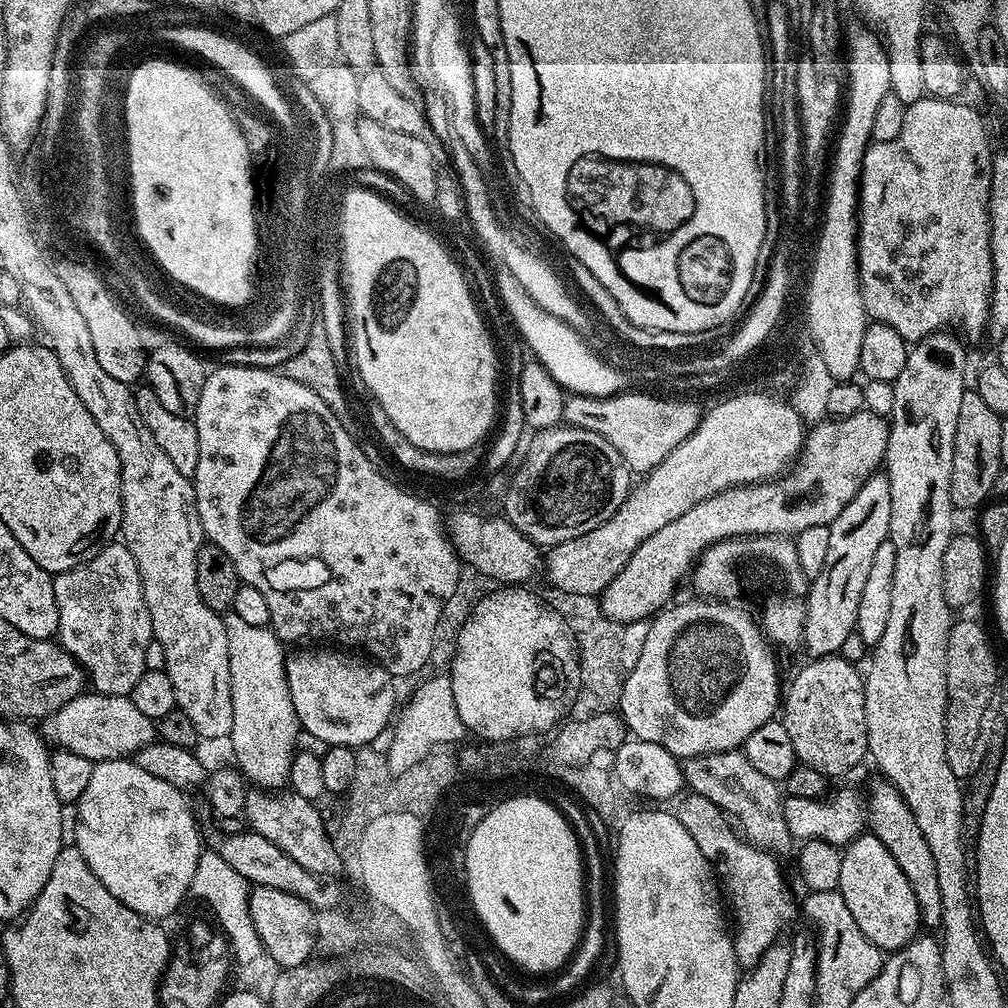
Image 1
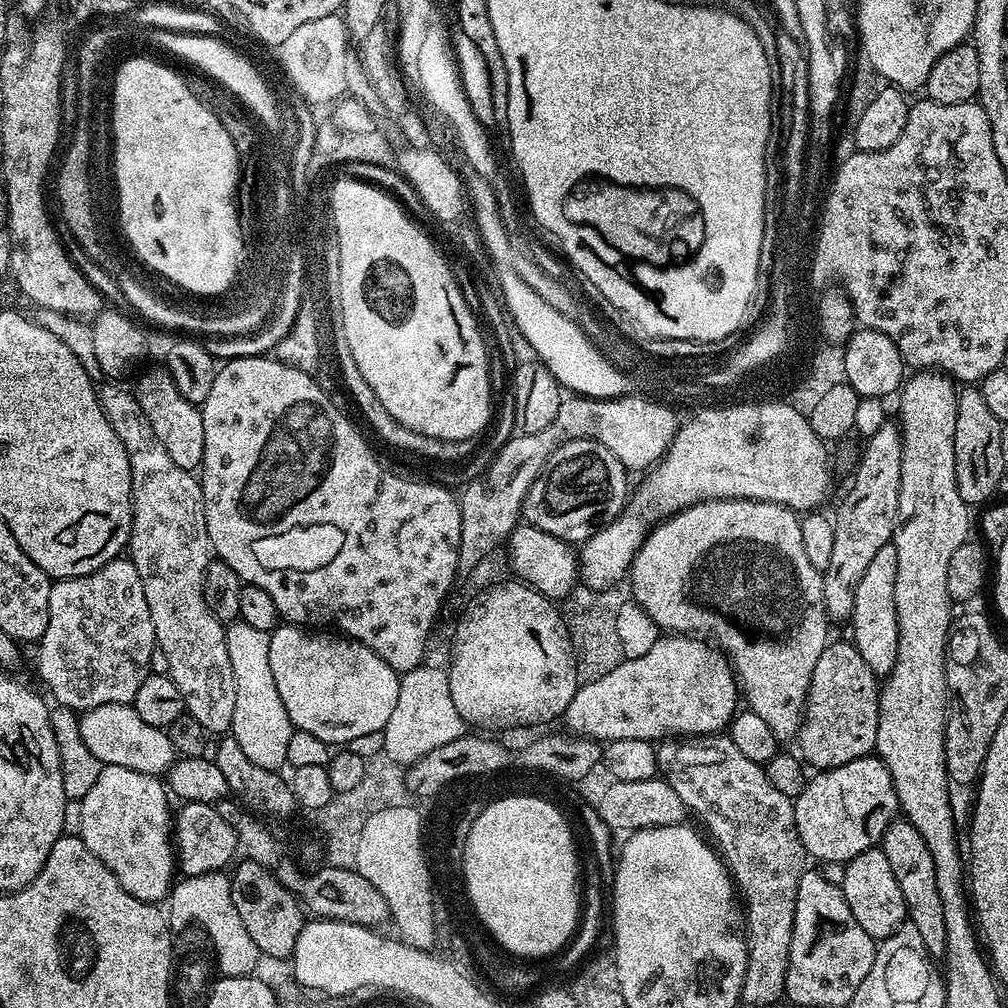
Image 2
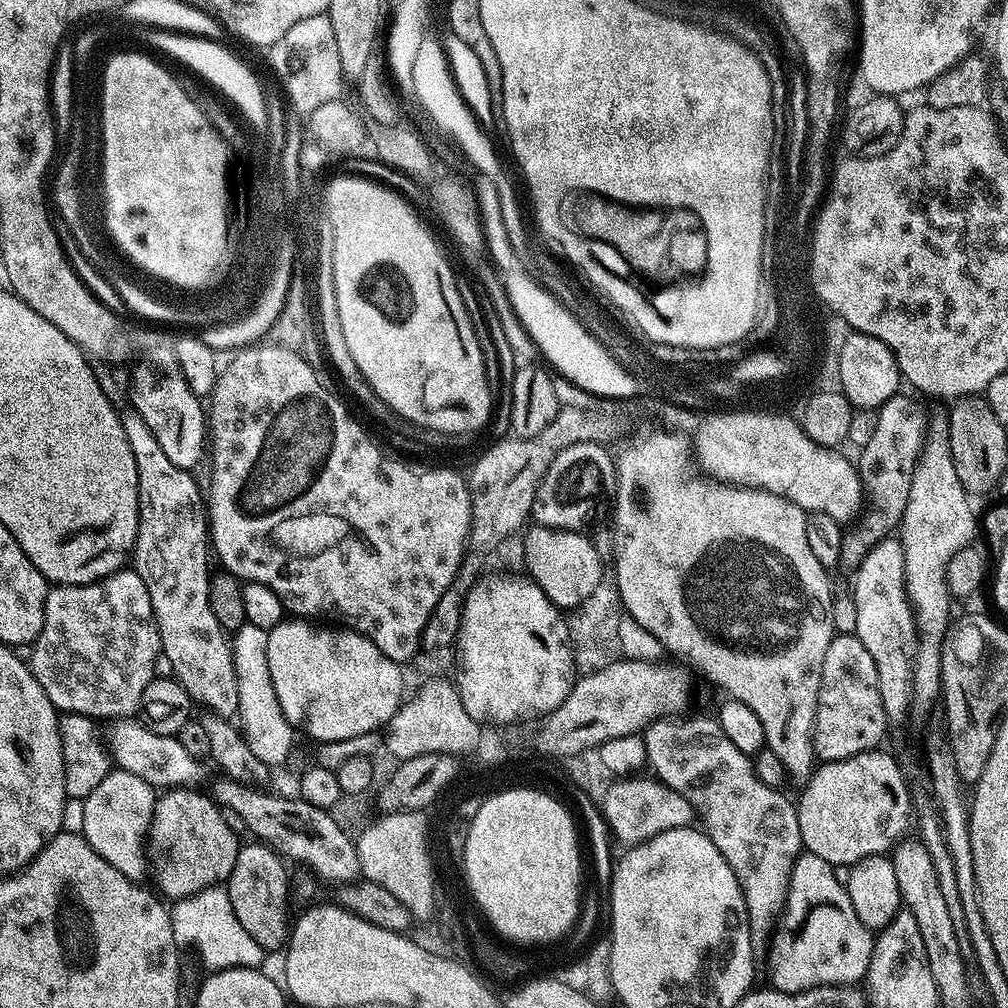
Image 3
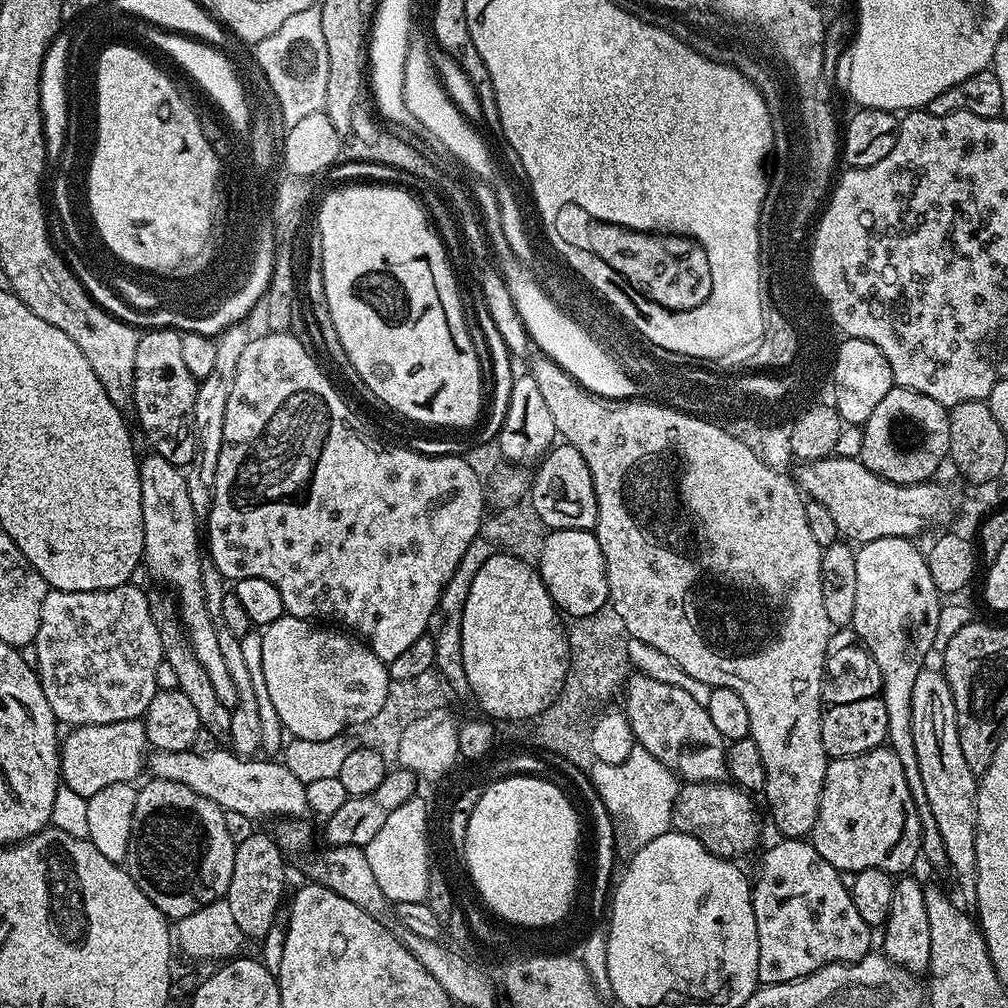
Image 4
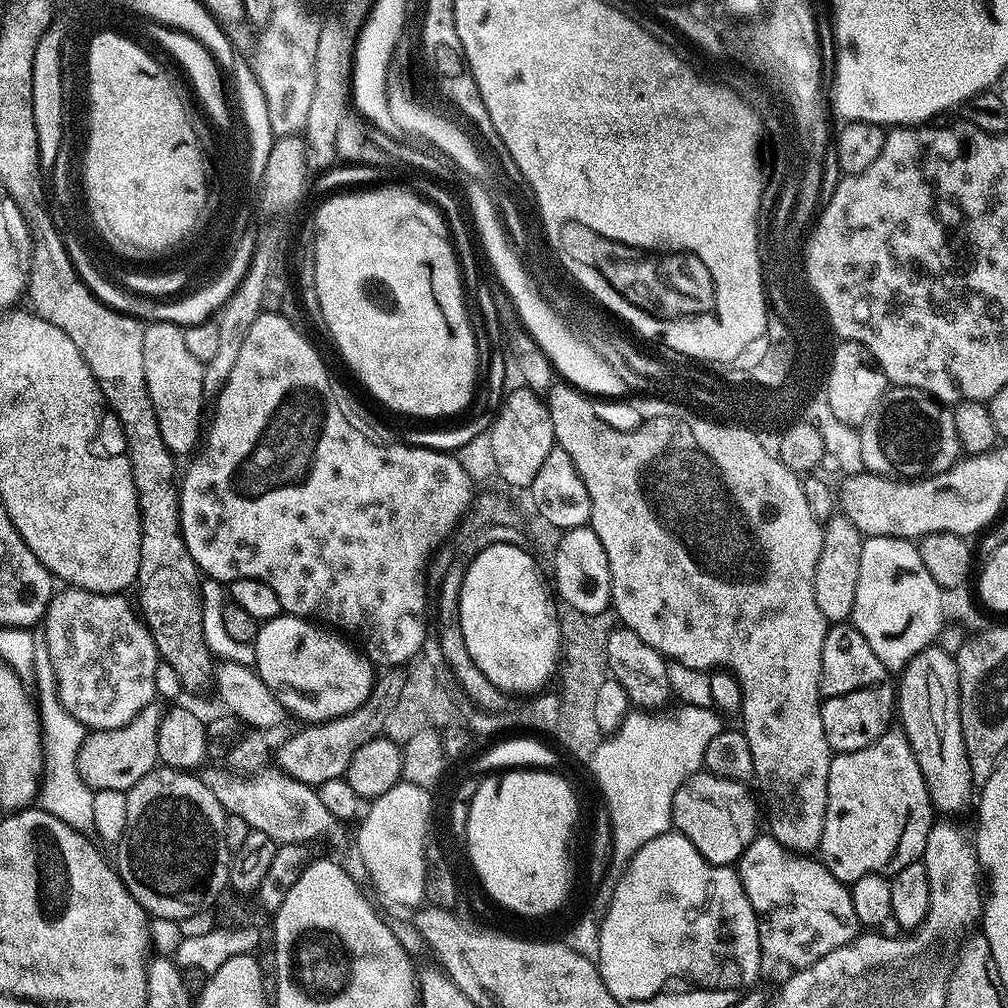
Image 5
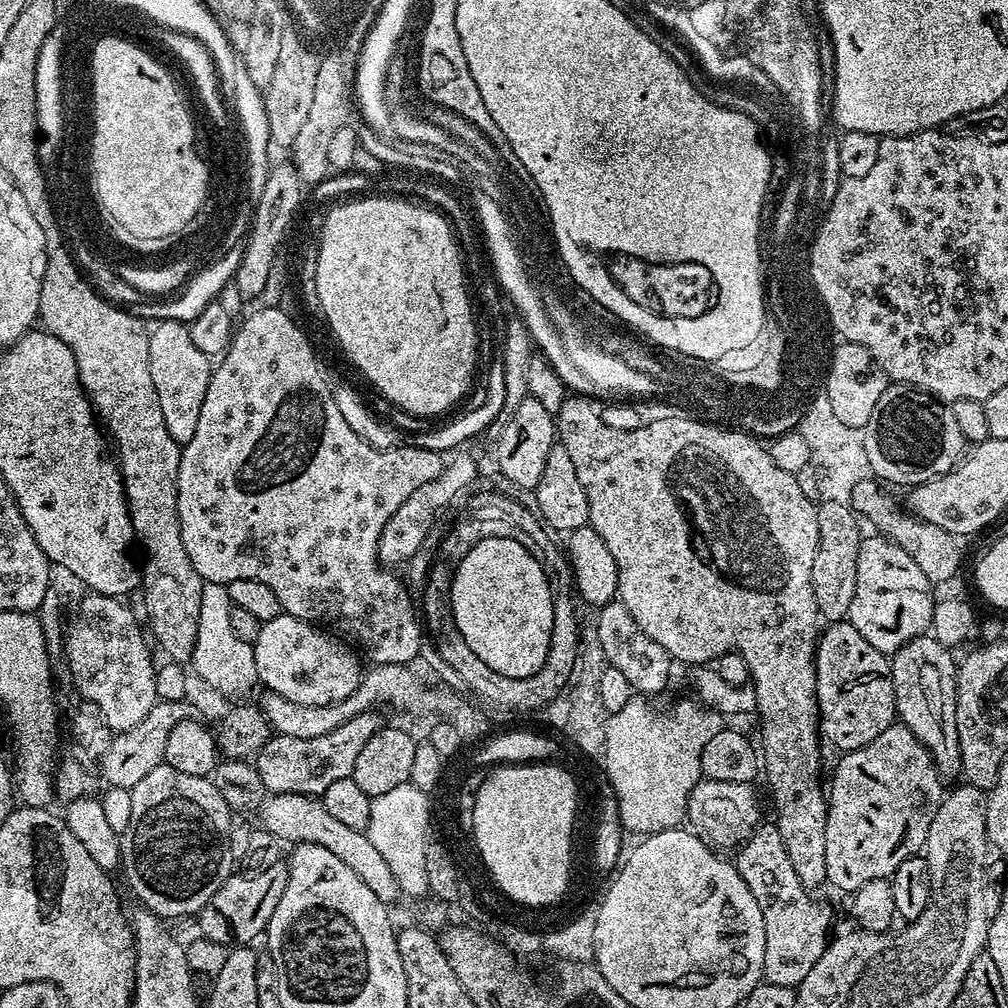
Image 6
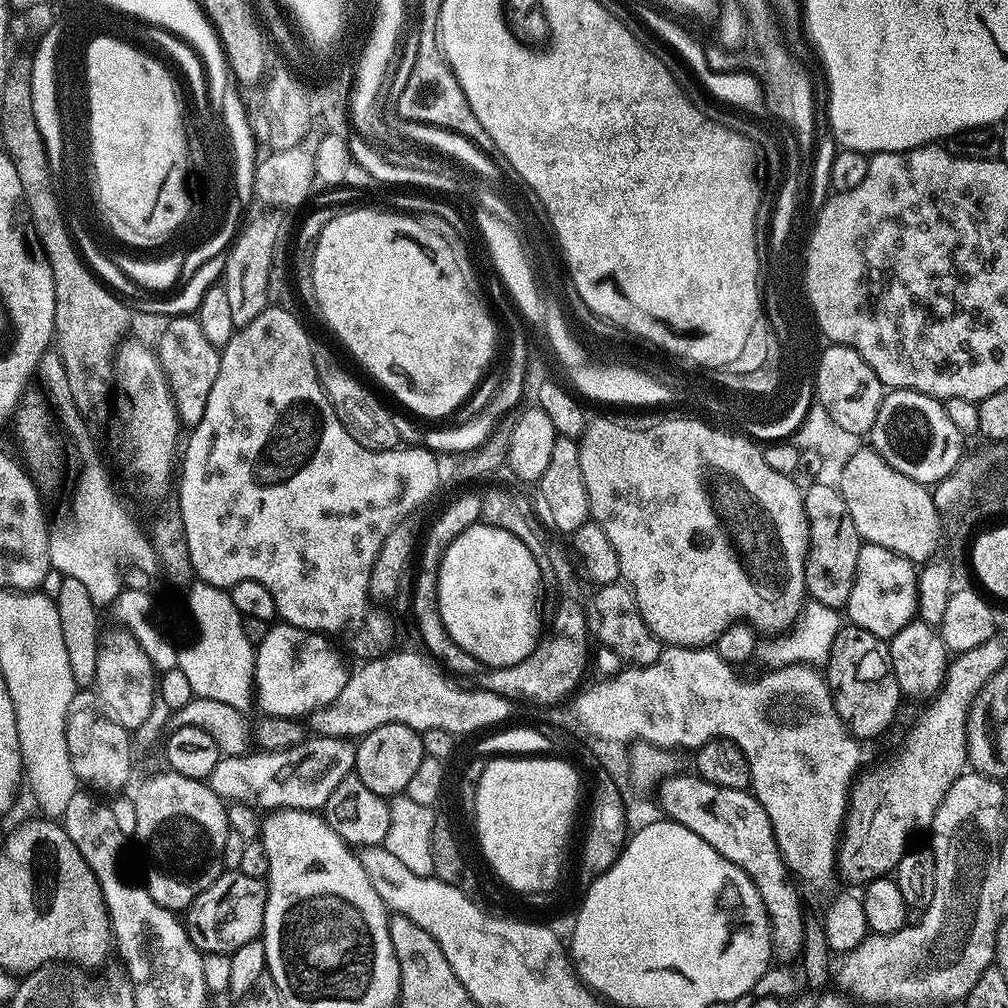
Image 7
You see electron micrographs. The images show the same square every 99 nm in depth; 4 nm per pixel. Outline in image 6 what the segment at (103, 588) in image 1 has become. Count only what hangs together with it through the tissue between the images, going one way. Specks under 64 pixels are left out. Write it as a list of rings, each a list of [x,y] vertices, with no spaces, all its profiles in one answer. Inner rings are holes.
[[[95,594],[85,597],[72,625],[69,628],[67,625],[62,656],[68,659],[68,672],[81,698],[89,700],[87,703],[113,733],[125,732],[138,726],[156,705],[154,678],[157,665],[152,664],[153,649],[146,639],[145,629],[142,624],[140,629],[135,614],[124,605],[127,603],[123,599]]]

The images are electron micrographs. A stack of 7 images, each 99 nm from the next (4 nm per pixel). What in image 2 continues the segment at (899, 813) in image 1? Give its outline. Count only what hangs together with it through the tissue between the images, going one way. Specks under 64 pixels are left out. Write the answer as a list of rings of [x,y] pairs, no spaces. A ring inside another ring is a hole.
[[[893,819],[884,831],[882,851],[886,854],[886,862],[890,862],[890,870],[894,870],[894,878],[898,878],[902,898],[908,907],[907,919],[918,929],[922,946],[926,946],[932,957],[943,957],[946,950],[946,921],[942,914],[942,898],[938,895],[938,881],[934,879],[934,858],[930,858],[930,850],[926,850],[922,834],[918,834],[908,819]]]

